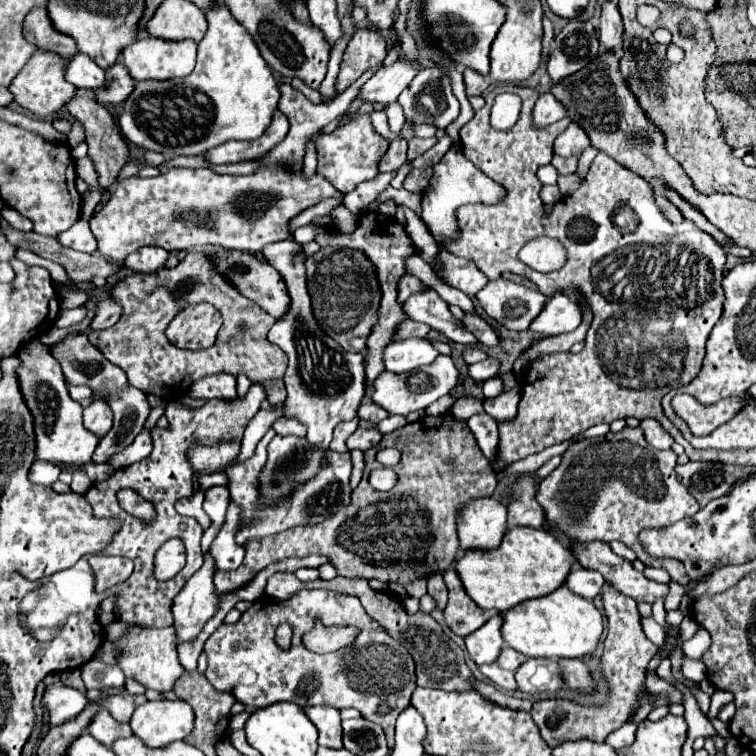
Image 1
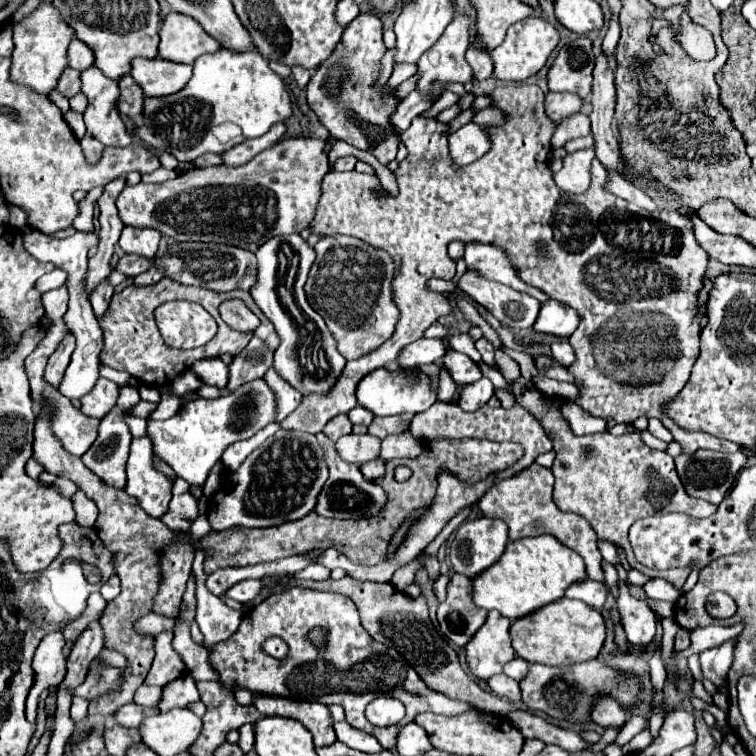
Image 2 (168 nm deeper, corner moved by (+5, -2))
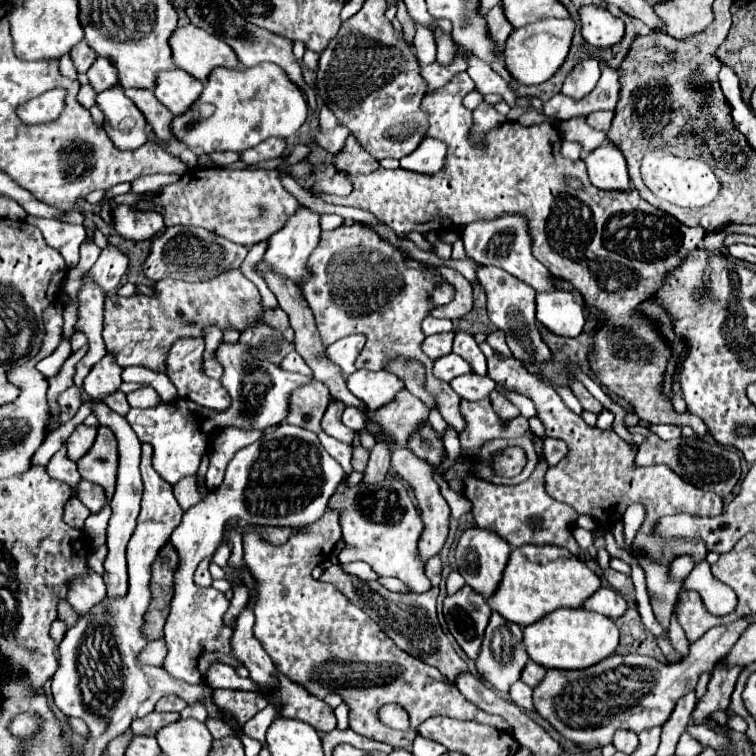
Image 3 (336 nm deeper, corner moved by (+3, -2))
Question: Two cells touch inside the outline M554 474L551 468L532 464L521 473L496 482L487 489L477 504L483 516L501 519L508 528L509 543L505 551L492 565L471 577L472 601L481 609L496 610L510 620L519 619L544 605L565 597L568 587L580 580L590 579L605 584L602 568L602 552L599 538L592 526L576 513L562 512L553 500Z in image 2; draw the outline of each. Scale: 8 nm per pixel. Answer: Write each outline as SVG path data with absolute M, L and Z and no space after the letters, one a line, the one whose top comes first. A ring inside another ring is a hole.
M532 464L521 473L496 482L477 504L483 516L501 519L508 528L509 541L542 534L556 537L561 544L577 553L585 564L587 579L605 584L599 538L592 526L576 513L562 512L553 500L554 474L551 468Z
M542 534L536 537L524 537L523 539L509 541L502 557L494 565L471 577L471 596L476 607L487 609L488 612L496 610L504 617L513 620L565 597L565 591L570 585L586 578L584 560L572 549L561 544L560 540L556 540L556 537Z

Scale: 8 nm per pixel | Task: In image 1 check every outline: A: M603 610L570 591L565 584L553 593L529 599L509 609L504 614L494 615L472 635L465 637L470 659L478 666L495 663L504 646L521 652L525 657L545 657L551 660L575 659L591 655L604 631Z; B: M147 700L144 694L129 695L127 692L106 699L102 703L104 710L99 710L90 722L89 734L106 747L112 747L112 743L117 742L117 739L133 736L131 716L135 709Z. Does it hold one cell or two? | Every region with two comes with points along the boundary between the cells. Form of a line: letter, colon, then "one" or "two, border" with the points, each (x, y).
A: two, border (503, 615), (500, 631), (503, 642), (506, 645)
B: two, border (104, 710), (117, 720), (129, 724)

